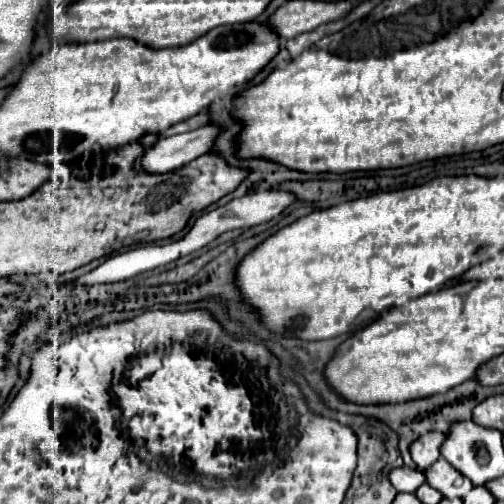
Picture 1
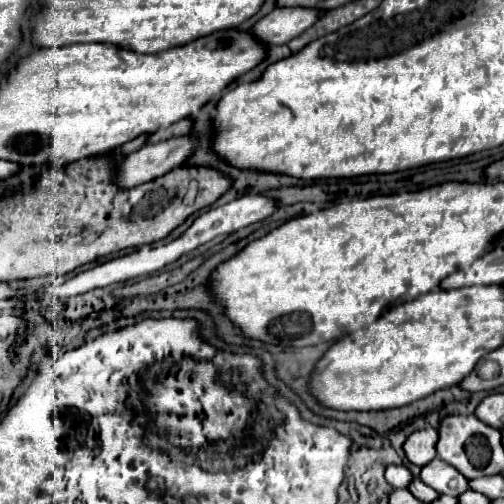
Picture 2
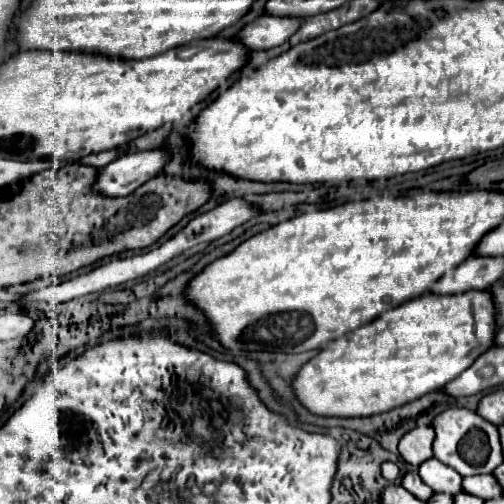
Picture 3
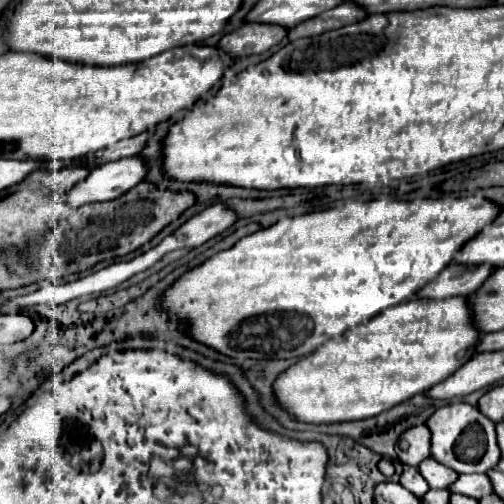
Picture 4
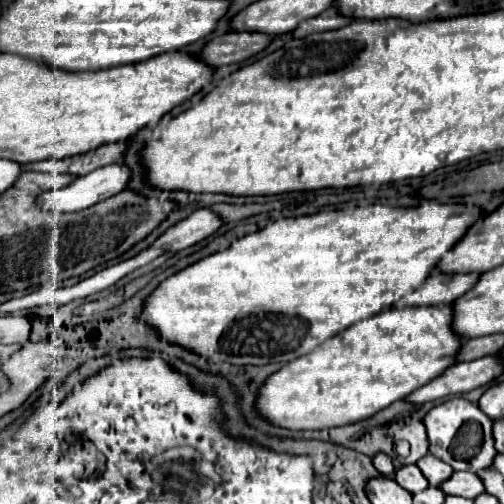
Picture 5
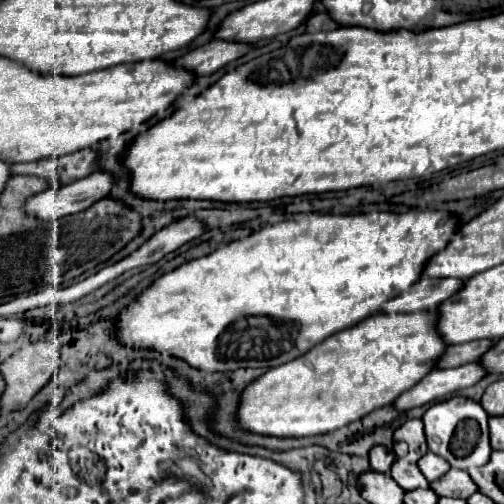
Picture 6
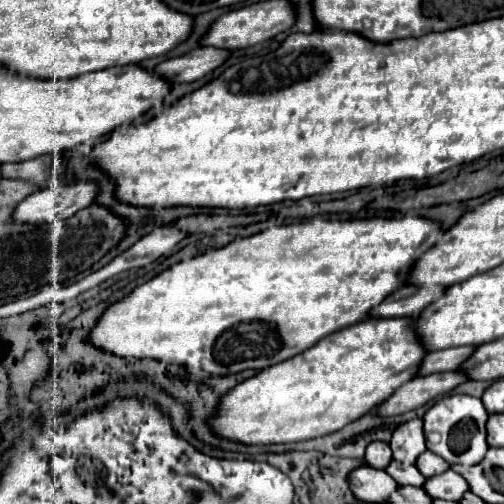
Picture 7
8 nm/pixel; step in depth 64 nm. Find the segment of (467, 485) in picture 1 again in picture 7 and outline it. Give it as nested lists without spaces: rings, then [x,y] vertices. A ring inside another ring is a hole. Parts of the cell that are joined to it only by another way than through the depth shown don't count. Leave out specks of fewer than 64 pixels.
[[[426,450],[426,452],[418,458],[416,466],[418,466],[418,470],[420,470],[426,478],[432,478],[432,476],[436,476],[436,474],[442,474],[442,472],[446,472],[446,470],[450,468],[450,464],[448,464],[444,458],[436,456],[436,454],[430,452],[430,450]]]

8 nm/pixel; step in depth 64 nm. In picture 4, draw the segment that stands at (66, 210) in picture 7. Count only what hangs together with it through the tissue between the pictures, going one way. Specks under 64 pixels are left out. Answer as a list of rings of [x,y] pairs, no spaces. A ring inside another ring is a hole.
[[[128,156],[116,162],[106,162],[94,168],[84,182],[76,184],[66,194],[66,202],[76,208],[86,202],[114,200],[126,194],[130,188],[138,186],[146,174],[148,164],[142,156]]]

